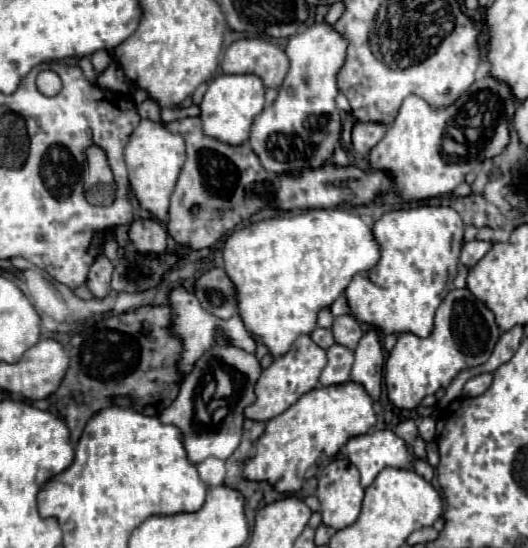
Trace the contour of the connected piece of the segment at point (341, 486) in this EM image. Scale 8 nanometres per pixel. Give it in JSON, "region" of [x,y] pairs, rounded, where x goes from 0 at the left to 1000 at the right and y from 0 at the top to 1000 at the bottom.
{"region":[[[657,838],[627,841],[604,870],[600,911],[619,962],[653,965],[669,958],[684,940],[688,918],[688,889],[680,881],[676,852]]]}

